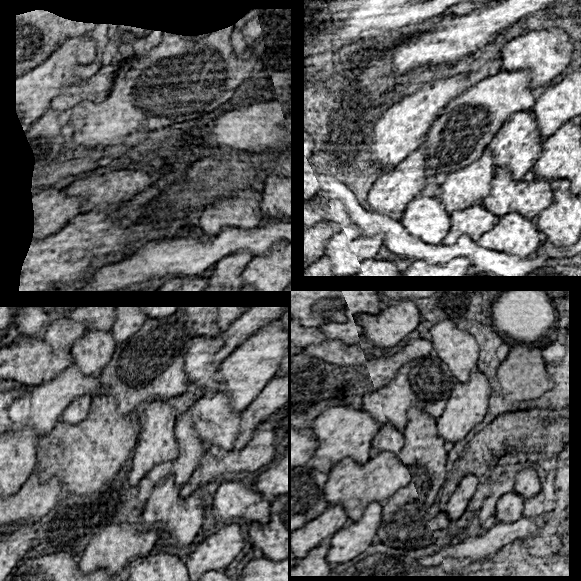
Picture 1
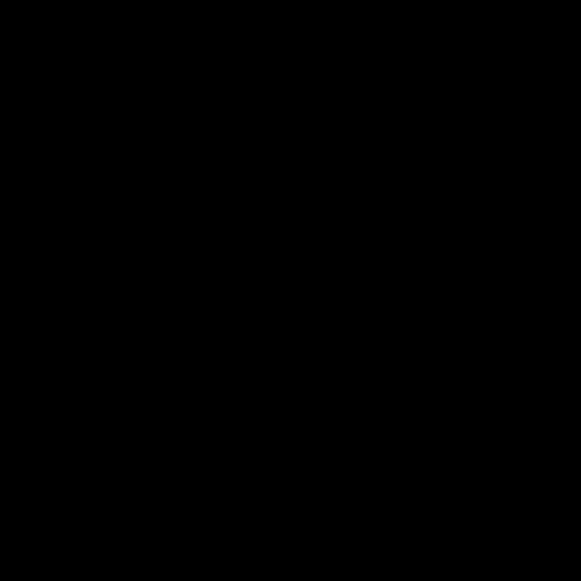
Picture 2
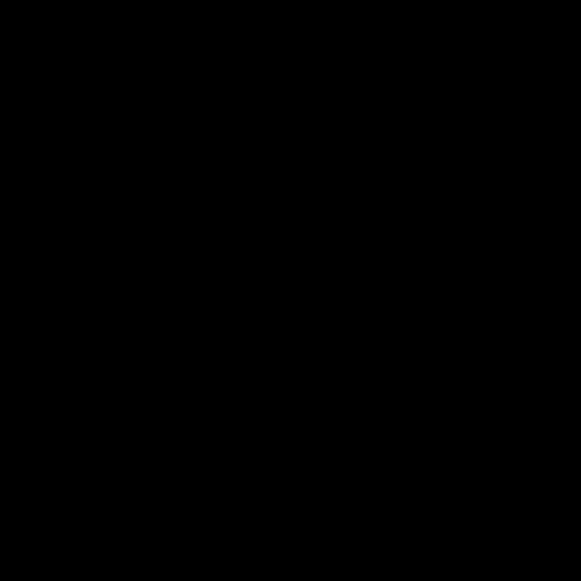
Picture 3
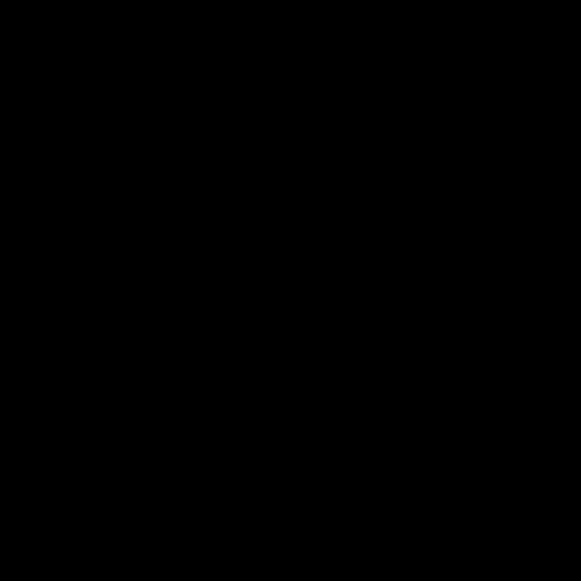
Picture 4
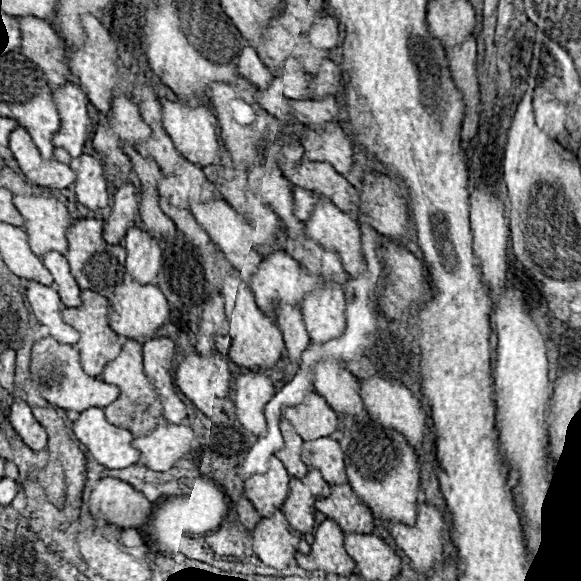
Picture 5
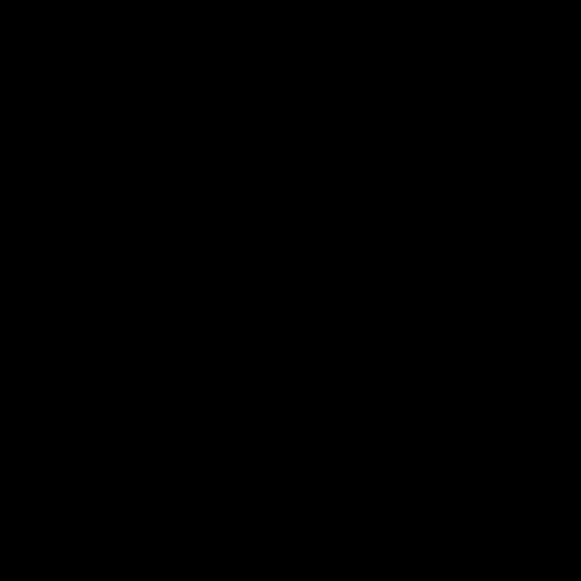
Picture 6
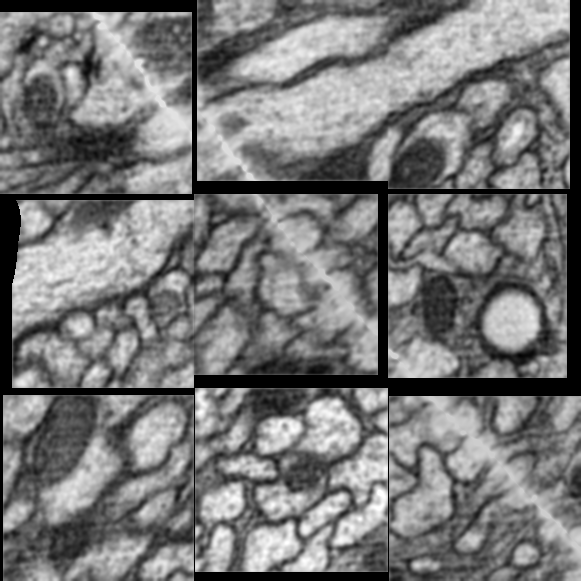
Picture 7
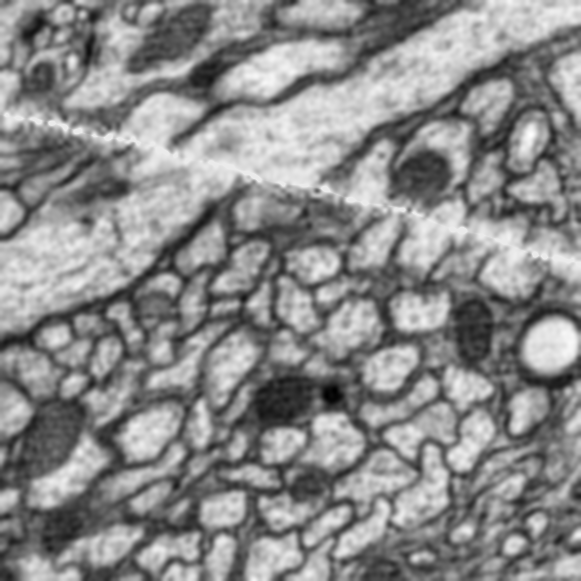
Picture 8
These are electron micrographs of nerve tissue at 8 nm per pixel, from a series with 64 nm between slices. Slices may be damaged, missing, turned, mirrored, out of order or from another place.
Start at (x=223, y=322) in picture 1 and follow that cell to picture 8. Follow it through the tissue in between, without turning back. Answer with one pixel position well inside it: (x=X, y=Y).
(x=223, y=309)

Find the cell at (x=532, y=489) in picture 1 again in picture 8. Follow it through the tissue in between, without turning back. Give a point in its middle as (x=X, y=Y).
(x=535, y=525)

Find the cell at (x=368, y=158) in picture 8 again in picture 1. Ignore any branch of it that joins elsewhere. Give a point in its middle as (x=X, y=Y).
(x=403, y=128)

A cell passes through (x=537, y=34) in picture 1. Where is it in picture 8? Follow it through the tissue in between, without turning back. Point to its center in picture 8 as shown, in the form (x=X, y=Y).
(x=486, y=105)

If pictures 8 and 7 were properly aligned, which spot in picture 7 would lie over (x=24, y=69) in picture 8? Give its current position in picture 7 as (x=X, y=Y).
(x=24, y=79)

